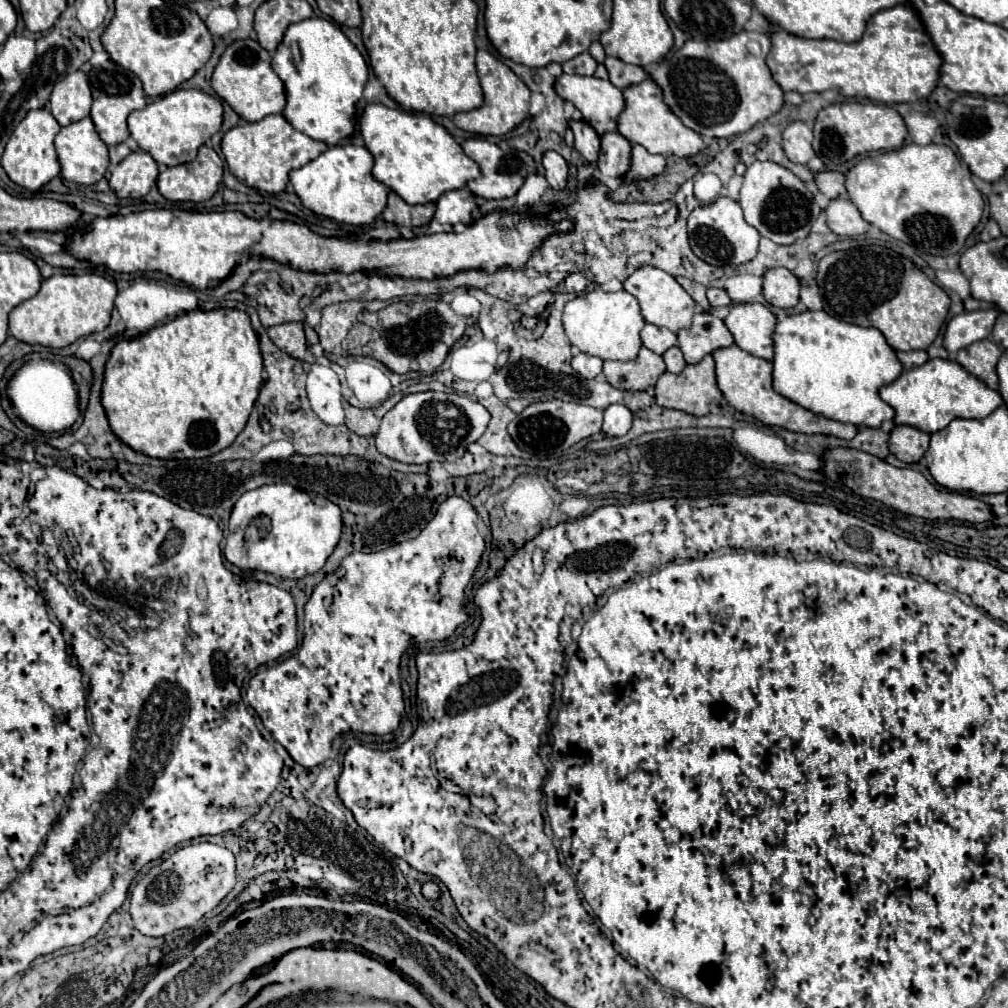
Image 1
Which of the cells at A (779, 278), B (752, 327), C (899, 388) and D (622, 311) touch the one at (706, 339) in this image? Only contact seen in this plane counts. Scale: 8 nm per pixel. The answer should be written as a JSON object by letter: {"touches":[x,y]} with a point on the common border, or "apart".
{"A":"apart","B":{"touches":[729,330]},"C":"apart","D":"apart"}

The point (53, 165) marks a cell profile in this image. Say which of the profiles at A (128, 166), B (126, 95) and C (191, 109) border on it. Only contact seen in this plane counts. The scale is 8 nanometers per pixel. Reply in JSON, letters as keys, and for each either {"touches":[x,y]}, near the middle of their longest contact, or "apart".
{"A":"apart","B":"apart","C":"apart"}

